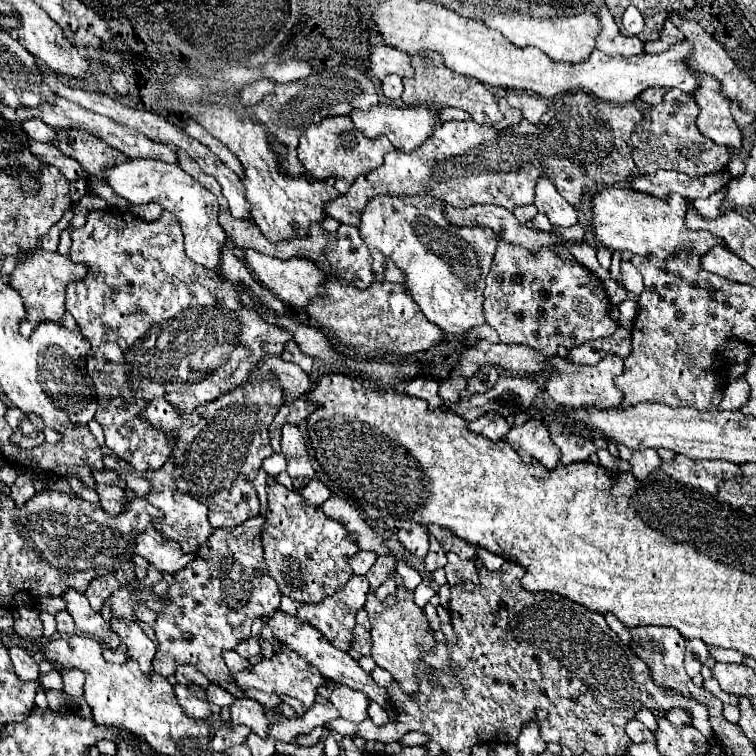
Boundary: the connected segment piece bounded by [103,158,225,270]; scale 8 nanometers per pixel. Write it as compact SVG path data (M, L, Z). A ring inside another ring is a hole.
M133 158L133 160L127 160L123 164L105 168L103 180L105 180L105 184L111 186L111 190L117 196L125 198L129 204L155 202L161 208L169 210L183 226L187 256L205 268L211 268L211 270L219 268L219 250L225 244L225 230L217 222L217 214L219 214L217 198L207 188L197 184L177 164L167 164L161 160Z

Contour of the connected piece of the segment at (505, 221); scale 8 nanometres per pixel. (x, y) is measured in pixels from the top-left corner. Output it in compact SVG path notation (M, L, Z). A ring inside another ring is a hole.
M443 202L443 214L449 220L449 224L457 224L457 226L477 224L477 226L483 226L483 228L491 228L503 240L533 248L533 252L537 252L537 248L545 248L549 244L563 246L563 240L559 240L553 232L541 234L537 230L531 230L525 224L521 224L513 216L513 212L507 212L501 206L489 206L487 204L487 206L453 208L451 204Z

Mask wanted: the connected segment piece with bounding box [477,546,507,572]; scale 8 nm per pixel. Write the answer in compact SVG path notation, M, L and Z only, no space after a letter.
M477 546L477 560L481 560L483 568L487 568L487 570L491 570L491 572L495 572L497 568L501 568L501 566L507 562L505 556L491 554L491 552L487 552L487 550L481 548L481 546Z

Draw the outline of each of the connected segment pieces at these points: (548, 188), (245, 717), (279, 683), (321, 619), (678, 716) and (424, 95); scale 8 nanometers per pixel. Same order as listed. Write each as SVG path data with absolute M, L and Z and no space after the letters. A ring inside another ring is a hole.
M539 176L535 188L535 206L541 214L553 222L553 226L573 226L577 224L575 208L557 192L549 176Z
M239 698L231 704L231 728L247 726L261 738L267 738L267 716L265 708L249 698Z
M281 646L281 652L279 652L277 656L269 658L269 660L263 658L259 664L251 666L249 670L231 674L231 680L233 680L241 690L259 688L259 690L265 690L265 692L281 692L281 694L299 698L307 708L311 708L313 702L315 702L317 688L319 688L321 682L323 682L323 676L321 676L311 664L305 664L305 660L301 660L301 658L297 656L297 652L291 652L289 648Z
M353 576L337 596L319 604L303 604L297 616L311 622L335 648L349 650L349 640L355 626L355 614L365 606L369 582L365 576Z
M671 708L669 712L665 712L665 718L669 722L673 722L675 726L685 726L685 724L691 724L691 714L683 708Z
M423 50L411 56L411 66L415 70L413 78L403 78L403 96L401 100L407 106L429 106L429 108L443 108L443 106L453 106L461 108L471 114L471 118L477 124L495 124L503 118L503 114L497 108L497 100L491 92L489 86L483 82L469 78L469 76L459 76L457 72L449 70L441 58L441 54Z

